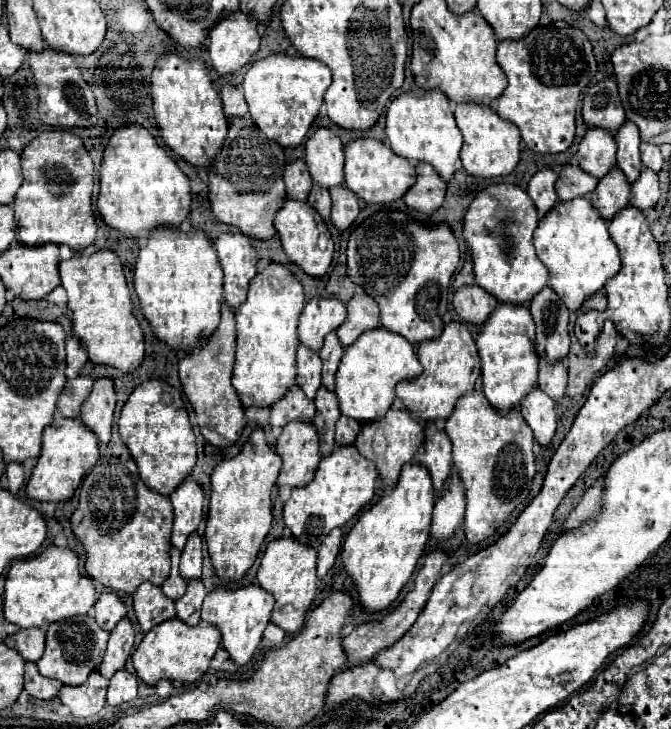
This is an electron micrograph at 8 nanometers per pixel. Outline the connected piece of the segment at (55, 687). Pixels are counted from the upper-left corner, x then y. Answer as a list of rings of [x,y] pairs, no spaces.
[[[26,662],[26,674],[24,674],[24,688],[30,692],[30,696],[46,700],[60,692],[62,684],[54,678],[46,678],[38,672],[38,666],[32,662]]]

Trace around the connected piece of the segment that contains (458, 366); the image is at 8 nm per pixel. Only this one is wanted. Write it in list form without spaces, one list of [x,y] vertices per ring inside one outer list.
[[[448,322],[438,338],[418,344],[418,358],[424,366],[424,372],[418,378],[402,380],[396,386],[396,396],[400,396],[404,400],[404,406],[416,412],[420,420],[448,418],[454,410],[456,400],[462,394],[472,392],[476,378],[480,376],[480,356],[468,326],[462,322]]]

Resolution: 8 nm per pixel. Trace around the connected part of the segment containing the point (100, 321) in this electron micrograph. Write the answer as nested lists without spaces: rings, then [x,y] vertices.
[[[96,250],[90,256],[74,254],[60,262],[62,286],[72,310],[72,334],[88,346],[88,358],[96,364],[110,364],[122,372],[132,372],[144,358],[144,332],[134,316],[130,290],[122,262],[114,250]]]

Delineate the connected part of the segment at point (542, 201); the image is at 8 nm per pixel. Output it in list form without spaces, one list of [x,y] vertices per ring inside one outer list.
[[[542,168],[540,172],[536,172],[530,178],[530,182],[526,186],[526,192],[534,200],[540,216],[544,216],[558,202],[558,196],[556,196],[556,190],[554,190],[556,178],[558,176],[552,168]]]

